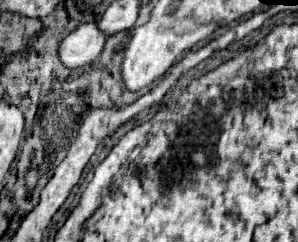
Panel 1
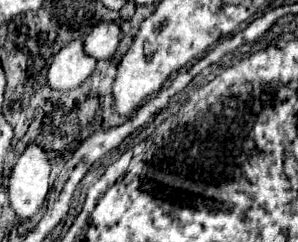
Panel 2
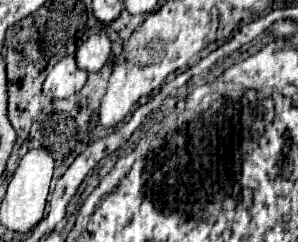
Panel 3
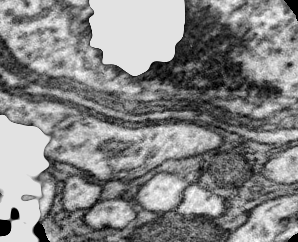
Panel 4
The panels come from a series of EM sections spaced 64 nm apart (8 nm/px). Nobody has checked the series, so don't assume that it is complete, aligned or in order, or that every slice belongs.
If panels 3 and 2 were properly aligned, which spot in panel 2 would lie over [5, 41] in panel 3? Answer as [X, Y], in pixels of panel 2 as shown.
[3, 36]

